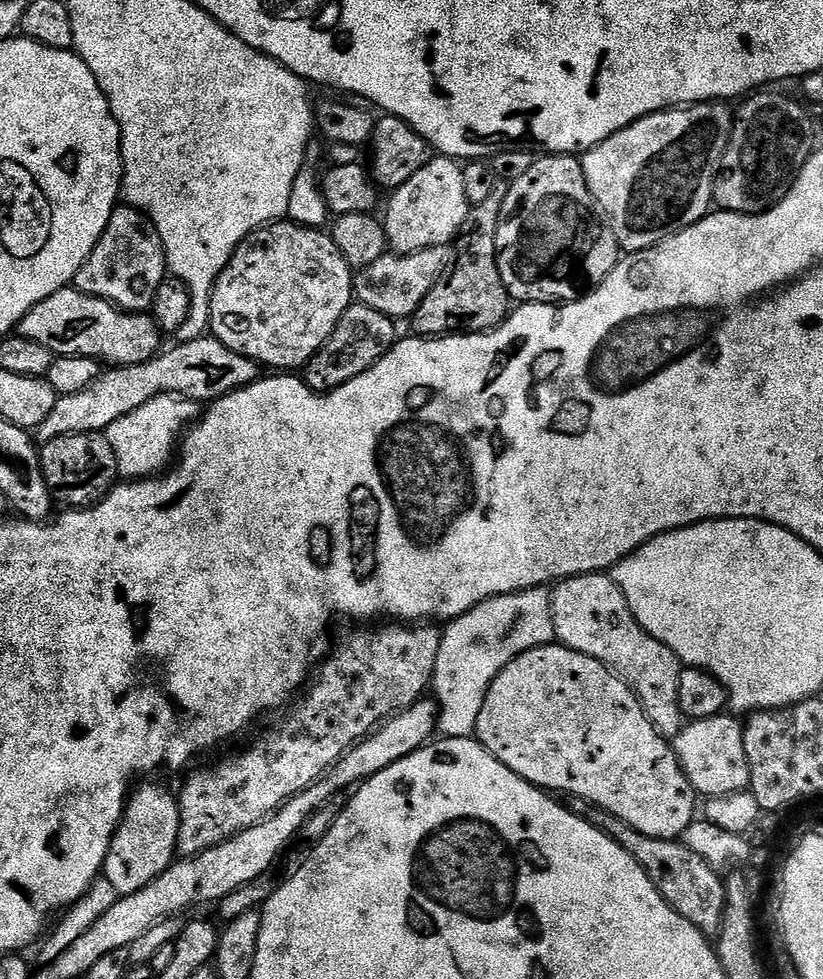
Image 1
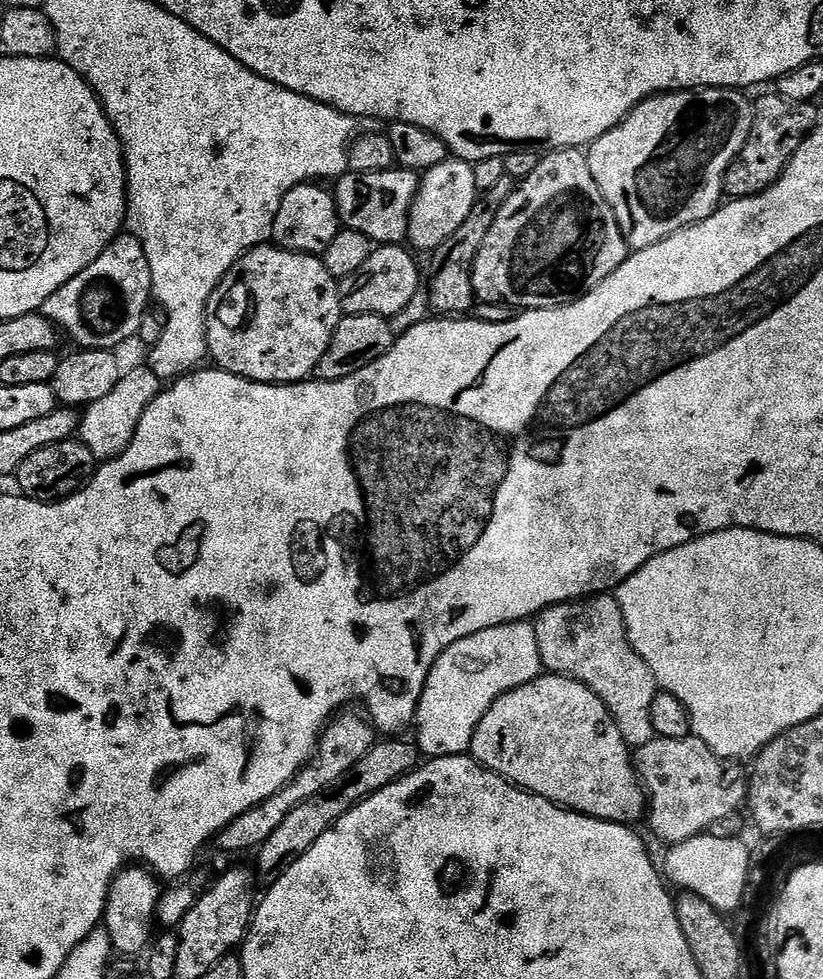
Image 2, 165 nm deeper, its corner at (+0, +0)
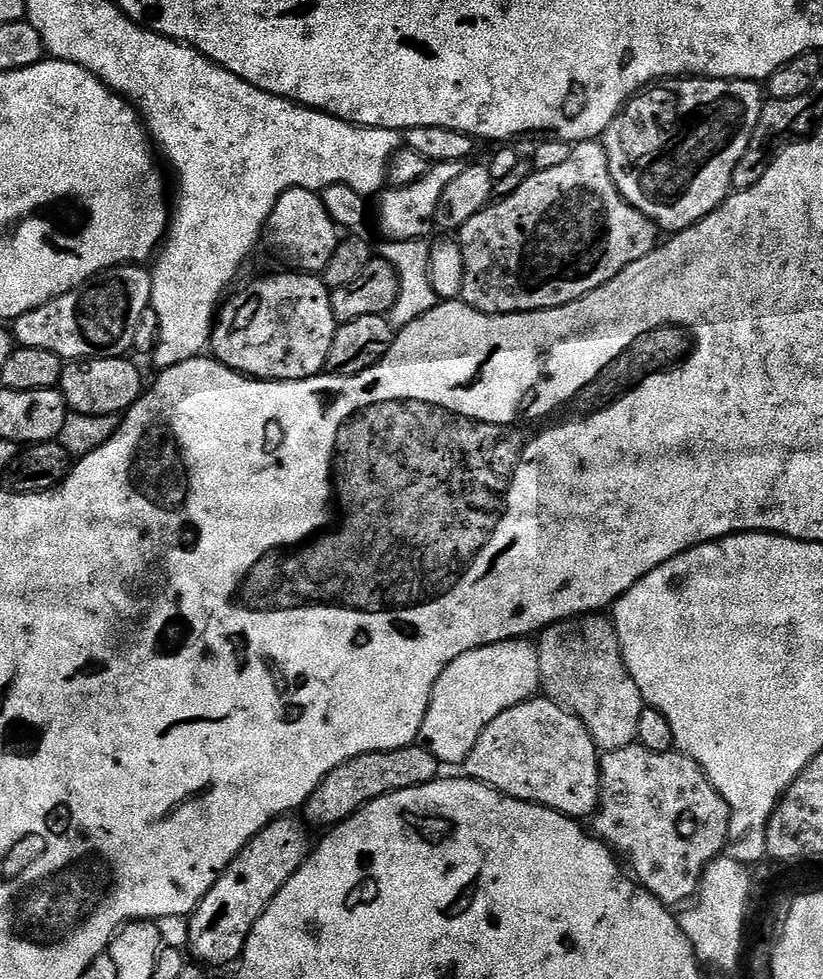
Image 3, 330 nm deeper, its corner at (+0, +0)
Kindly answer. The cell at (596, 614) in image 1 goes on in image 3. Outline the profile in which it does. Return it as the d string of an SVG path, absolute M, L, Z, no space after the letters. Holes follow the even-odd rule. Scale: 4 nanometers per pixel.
M607 615L573 616L571 620L550 625L539 633L536 653L543 695L574 713L586 726L586 730L590 730L601 753L622 750L622 746L637 743L638 718L642 718L642 710L646 705L622 658L616 628Z

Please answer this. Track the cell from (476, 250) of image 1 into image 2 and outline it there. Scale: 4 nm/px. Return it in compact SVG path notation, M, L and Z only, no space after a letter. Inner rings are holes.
M506 175L502 178L502 182L496 183L491 190L479 193L474 202L474 210L470 210L466 222L462 222L462 226L458 226L458 230L454 230L452 237L441 248L436 249L431 257L431 260L433 259L432 277L429 280L427 277L426 280L428 302L433 313L444 318L456 318L461 314L471 313L468 311L471 310L472 304L477 303L476 291L472 285L474 258L478 254L486 234L490 234L490 226L494 226L494 218L498 218L498 210L502 210L506 198L510 198L513 187L512 177Z

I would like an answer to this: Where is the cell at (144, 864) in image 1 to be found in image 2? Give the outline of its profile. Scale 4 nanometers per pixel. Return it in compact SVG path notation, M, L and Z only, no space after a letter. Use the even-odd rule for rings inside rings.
M128 866L116 875L112 887L108 889L108 901L102 921L102 927L110 934L113 953L136 956L141 951L141 955L151 945L154 939L152 924L157 923L156 907L160 904L161 891L162 884L157 873L147 867Z

